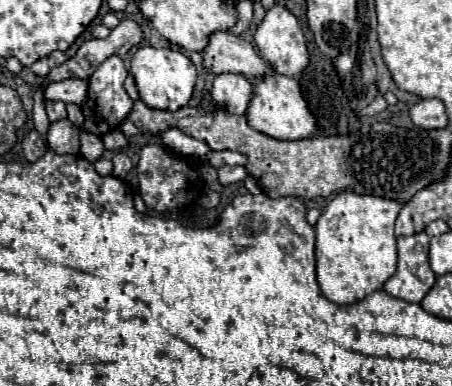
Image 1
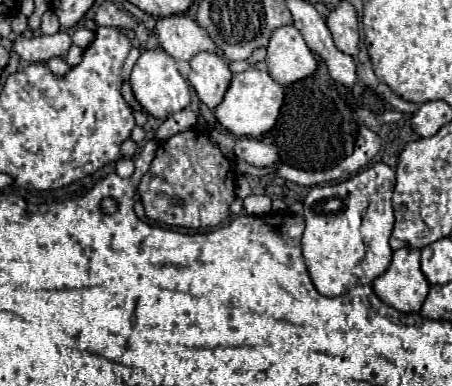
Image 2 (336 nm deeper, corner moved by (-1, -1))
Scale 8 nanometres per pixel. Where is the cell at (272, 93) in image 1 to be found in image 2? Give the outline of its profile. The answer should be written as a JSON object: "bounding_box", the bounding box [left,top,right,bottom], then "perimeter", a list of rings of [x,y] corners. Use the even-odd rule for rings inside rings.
{"bounding_box":[214,67,284,137],"perimeter":[[[250,67],[244,73],[236,73],[232,77],[224,101],[214,109],[214,115],[236,137],[262,137],[276,125],[282,101],[284,101],[284,87],[278,85],[268,75],[268,71]]]}

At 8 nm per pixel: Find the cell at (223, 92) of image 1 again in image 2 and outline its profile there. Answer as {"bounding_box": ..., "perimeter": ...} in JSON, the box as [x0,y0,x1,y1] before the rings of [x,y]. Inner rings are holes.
{"bounding_box":[188,53,234,109],"perimeter":[[[198,53],[190,61],[188,81],[196,89],[198,99],[210,109],[214,109],[222,103],[222,97],[230,87],[232,75],[234,73],[230,71],[228,61],[224,57],[214,53]]]}

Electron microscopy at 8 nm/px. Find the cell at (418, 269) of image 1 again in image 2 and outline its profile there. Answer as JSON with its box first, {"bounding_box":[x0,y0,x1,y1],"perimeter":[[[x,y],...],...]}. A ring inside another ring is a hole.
{"bounding_box":[372,249,430,313],"perimeter":[[[396,249],[392,265],[372,283],[372,289],[386,305],[402,313],[418,313],[430,291],[430,283],[420,269],[420,251]]]}

